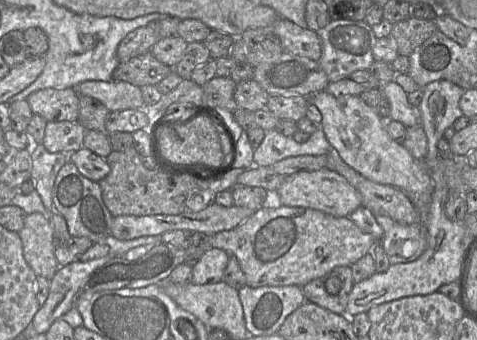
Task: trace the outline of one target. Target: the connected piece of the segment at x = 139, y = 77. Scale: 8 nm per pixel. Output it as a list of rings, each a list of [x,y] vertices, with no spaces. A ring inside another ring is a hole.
[[[149,51],[122,61],[113,71],[112,78],[138,87],[157,85],[173,68],[158,61]]]

